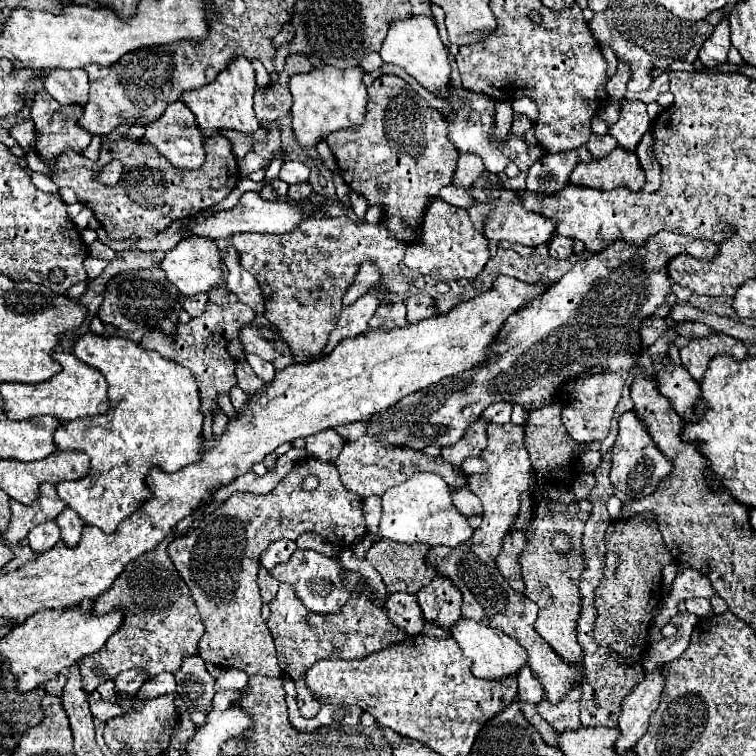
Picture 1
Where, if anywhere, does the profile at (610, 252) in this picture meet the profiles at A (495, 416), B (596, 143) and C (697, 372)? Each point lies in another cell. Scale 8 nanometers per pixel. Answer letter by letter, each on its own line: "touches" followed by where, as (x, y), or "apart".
A: touches (492, 404)
B: apart
C: apart

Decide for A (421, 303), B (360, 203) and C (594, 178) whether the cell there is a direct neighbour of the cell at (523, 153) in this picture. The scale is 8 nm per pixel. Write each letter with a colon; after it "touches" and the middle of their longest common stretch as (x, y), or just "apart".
A: apart
B: apart
C: apart

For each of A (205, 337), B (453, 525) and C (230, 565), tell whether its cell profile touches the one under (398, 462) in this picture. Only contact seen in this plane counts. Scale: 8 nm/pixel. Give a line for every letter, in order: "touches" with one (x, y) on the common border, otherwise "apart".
A: apart
B: touches (417, 472)
C: touches (344, 485)

